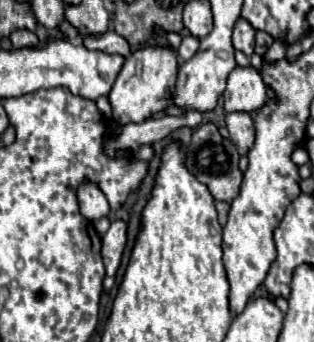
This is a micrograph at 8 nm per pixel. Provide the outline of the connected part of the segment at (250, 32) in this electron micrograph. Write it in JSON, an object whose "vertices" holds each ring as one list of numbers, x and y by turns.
{"vertices":[[238,18,236,26,234,26,234,34,232,34,234,48,244,52,246,56,252,56,252,52,254,52,254,34,256,34,256,30,252,26,248,26,248,22,244,22,244,18]]}

